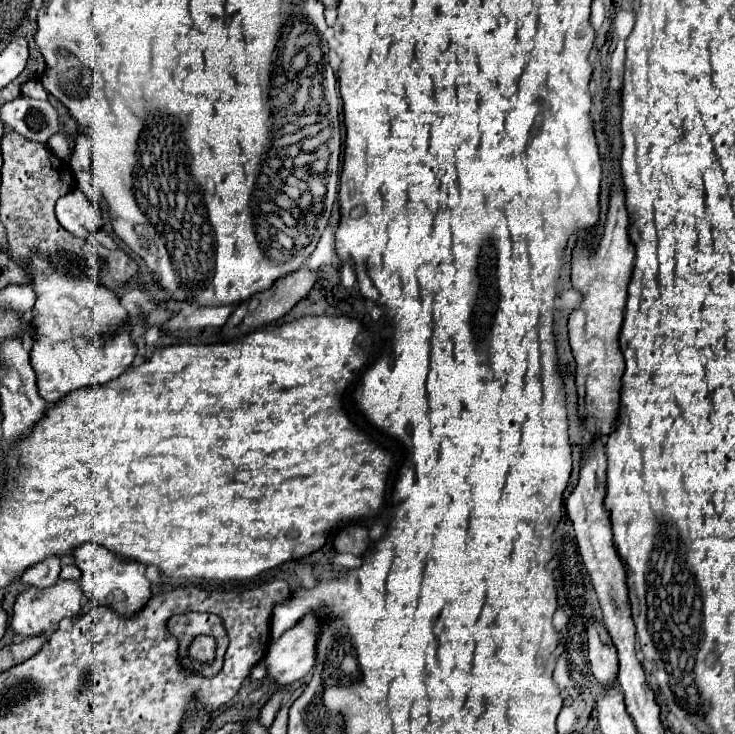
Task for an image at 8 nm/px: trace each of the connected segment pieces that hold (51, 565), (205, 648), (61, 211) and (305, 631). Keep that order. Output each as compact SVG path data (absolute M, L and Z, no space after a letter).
M48 558L28 568L28 572L20 576L20 580L34 588L48 588L58 582L58 574L60 574L60 558Z
M200 638L196 640L196 644L192 644L190 656L198 662L210 662L214 656L214 648L216 648L216 642L212 638Z
M78 188L58 200L56 218L62 228L84 240L92 238L92 234L102 228L100 207L88 200L88 196Z
M306 616L296 628L284 632L274 644L270 644L264 664L266 678L278 686L288 686L304 678L312 664L316 664L316 620Z

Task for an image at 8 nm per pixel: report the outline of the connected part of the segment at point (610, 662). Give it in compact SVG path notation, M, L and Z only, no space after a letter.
M588 622L586 624L588 634L588 662L596 676L596 680L606 686L616 680L616 668L618 668L618 656L616 648L608 636L608 630L600 622Z

